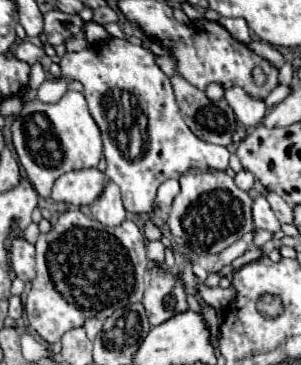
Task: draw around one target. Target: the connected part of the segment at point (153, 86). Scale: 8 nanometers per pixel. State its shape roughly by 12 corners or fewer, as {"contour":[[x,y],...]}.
{"contour":[[110,39],[60,61],[84,85],[124,209],[230,151],[184,123],[156,55]]}

